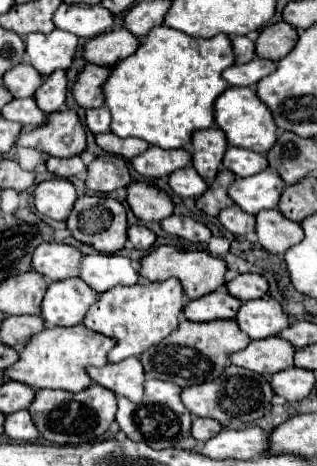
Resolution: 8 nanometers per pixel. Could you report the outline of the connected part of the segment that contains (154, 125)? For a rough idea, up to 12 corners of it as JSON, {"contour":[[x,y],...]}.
{"contour":[[150,30],[104,84],[112,132],[190,146],[228,88],[228,34]]}

